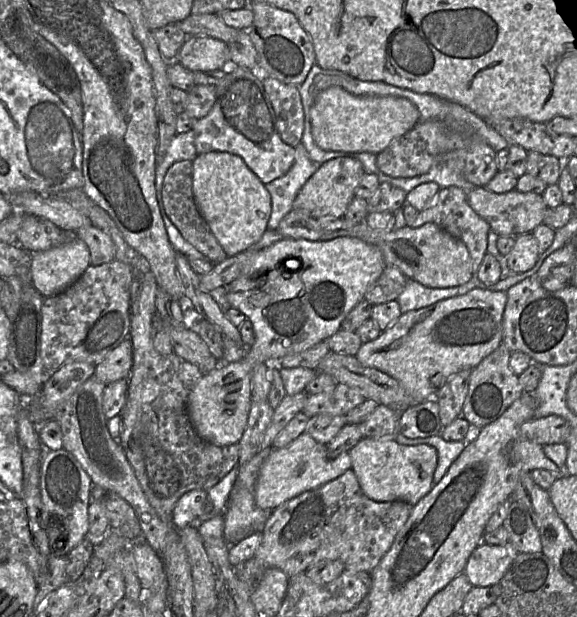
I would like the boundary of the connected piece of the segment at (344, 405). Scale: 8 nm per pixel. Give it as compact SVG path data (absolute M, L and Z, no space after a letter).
M337 383L332 393L308 395L302 412L310 419L318 414L346 416L353 408L364 402L364 396L357 390Z

